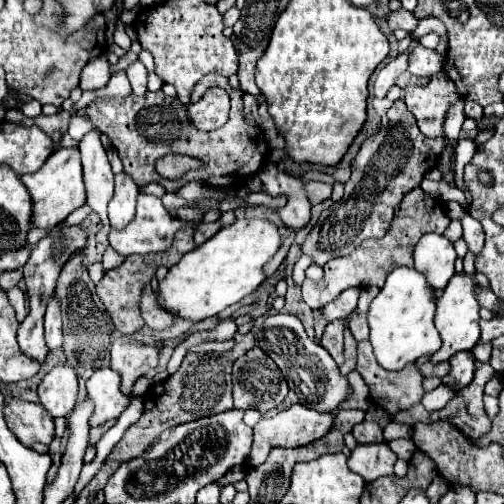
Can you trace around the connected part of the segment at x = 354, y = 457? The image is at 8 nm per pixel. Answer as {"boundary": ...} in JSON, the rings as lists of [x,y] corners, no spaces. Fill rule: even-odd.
{"boundary":[[[369,443],[357,445],[349,457],[349,469],[359,473],[365,483],[375,481],[383,475],[393,475],[393,465],[397,455],[385,443]]]}

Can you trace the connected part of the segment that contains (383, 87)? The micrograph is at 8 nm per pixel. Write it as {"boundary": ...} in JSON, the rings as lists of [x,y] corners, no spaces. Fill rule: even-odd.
{"boundary":[[[408,52],[401,53],[397,55],[395,59],[391,59],[391,61],[379,71],[379,75],[377,75],[377,79],[375,79],[375,85],[373,85],[375,97],[385,97],[385,95],[387,95],[387,91],[395,85],[397,77],[408,68],[408,59]]]}

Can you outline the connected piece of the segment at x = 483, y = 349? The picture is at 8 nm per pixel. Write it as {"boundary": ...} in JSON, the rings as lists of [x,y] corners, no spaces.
{"boundary":[[[478,343],[474,346],[472,349],[472,352],[475,356],[475,358],[481,362],[489,362],[489,359],[491,357],[491,350],[492,345],[491,343]]]}

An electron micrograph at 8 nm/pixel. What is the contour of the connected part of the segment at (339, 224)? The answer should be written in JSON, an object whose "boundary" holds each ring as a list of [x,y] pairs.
{"boundary":[[[397,99],[387,111],[387,125],[363,141],[351,163],[351,177],[345,183],[343,199],[323,209],[317,225],[303,243],[303,253],[311,255],[317,265],[325,265],[329,259],[357,249],[357,245],[361,245],[367,237],[383,237],[391,225],[395,205],[399,205],[401,197],[405,197],[411,189],[419,187],[429,169],[439,165],[443,149],[445,139],[429,139],[419,133],[415,119],[407,113],[405,101]]]}

